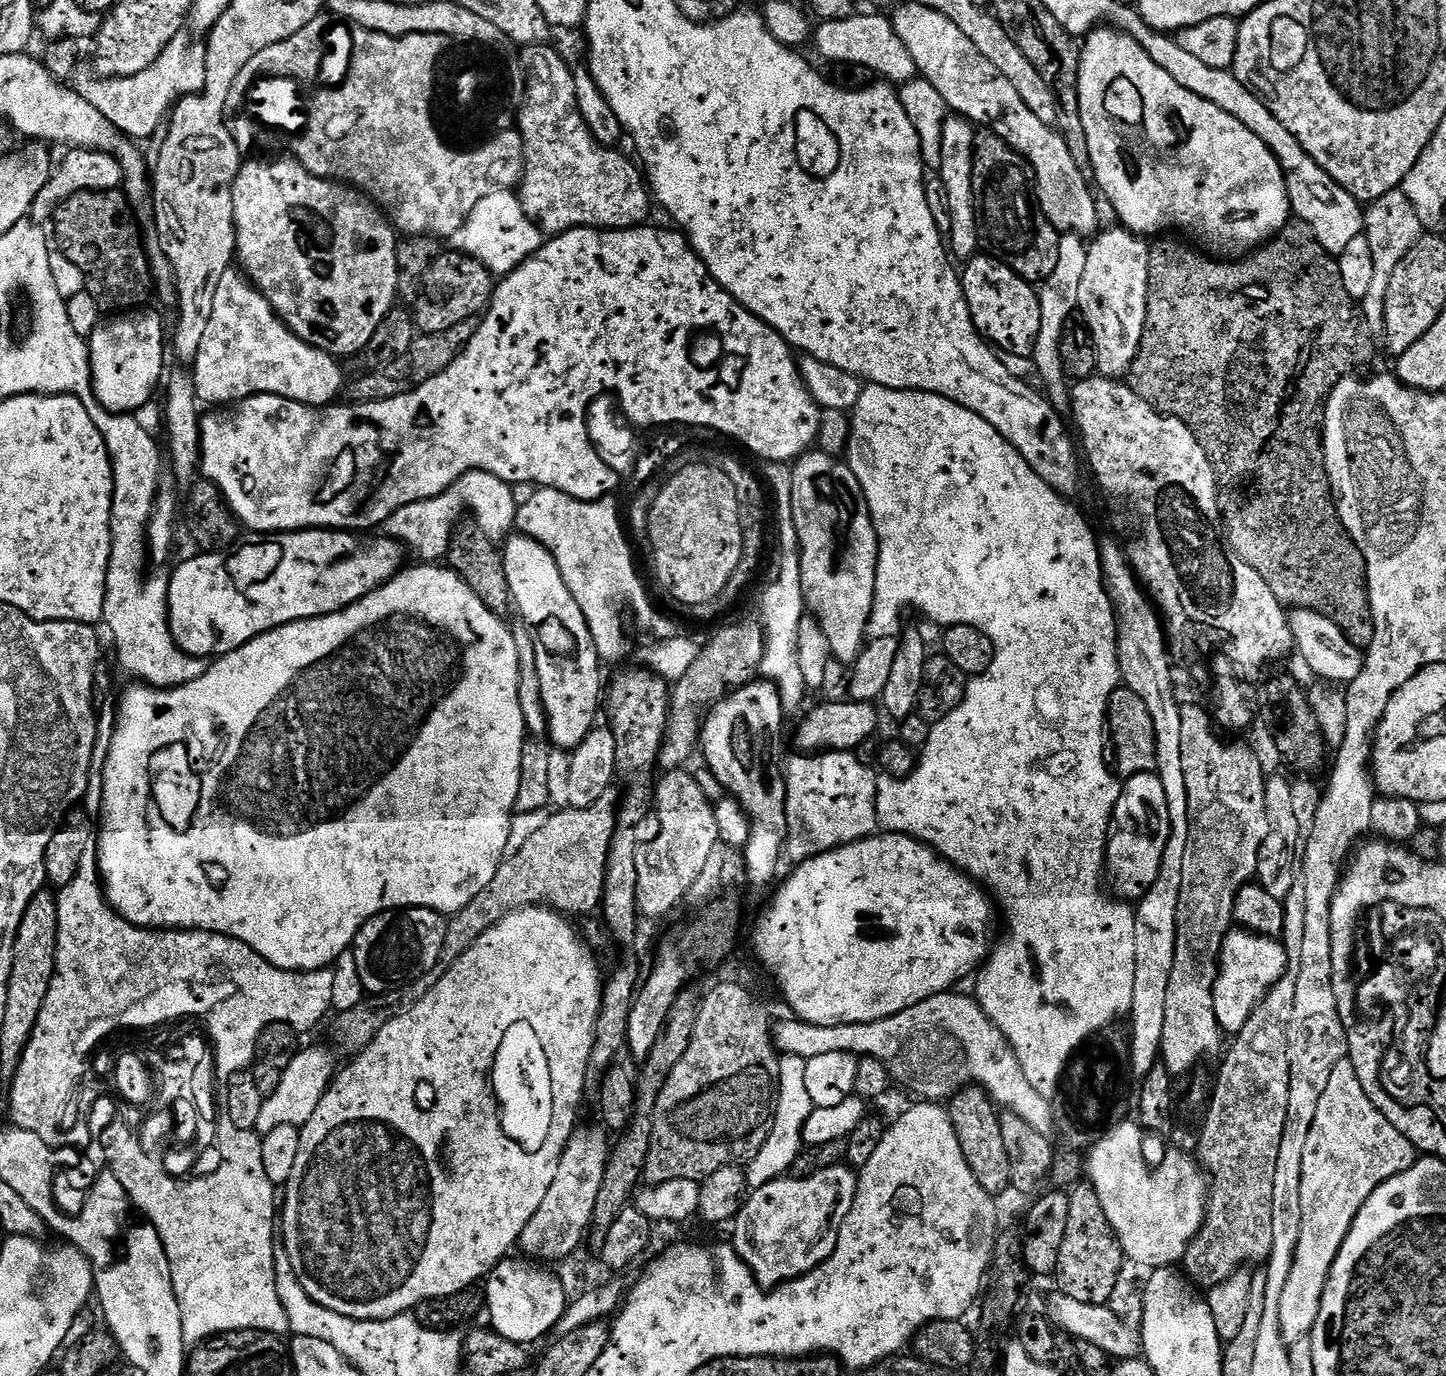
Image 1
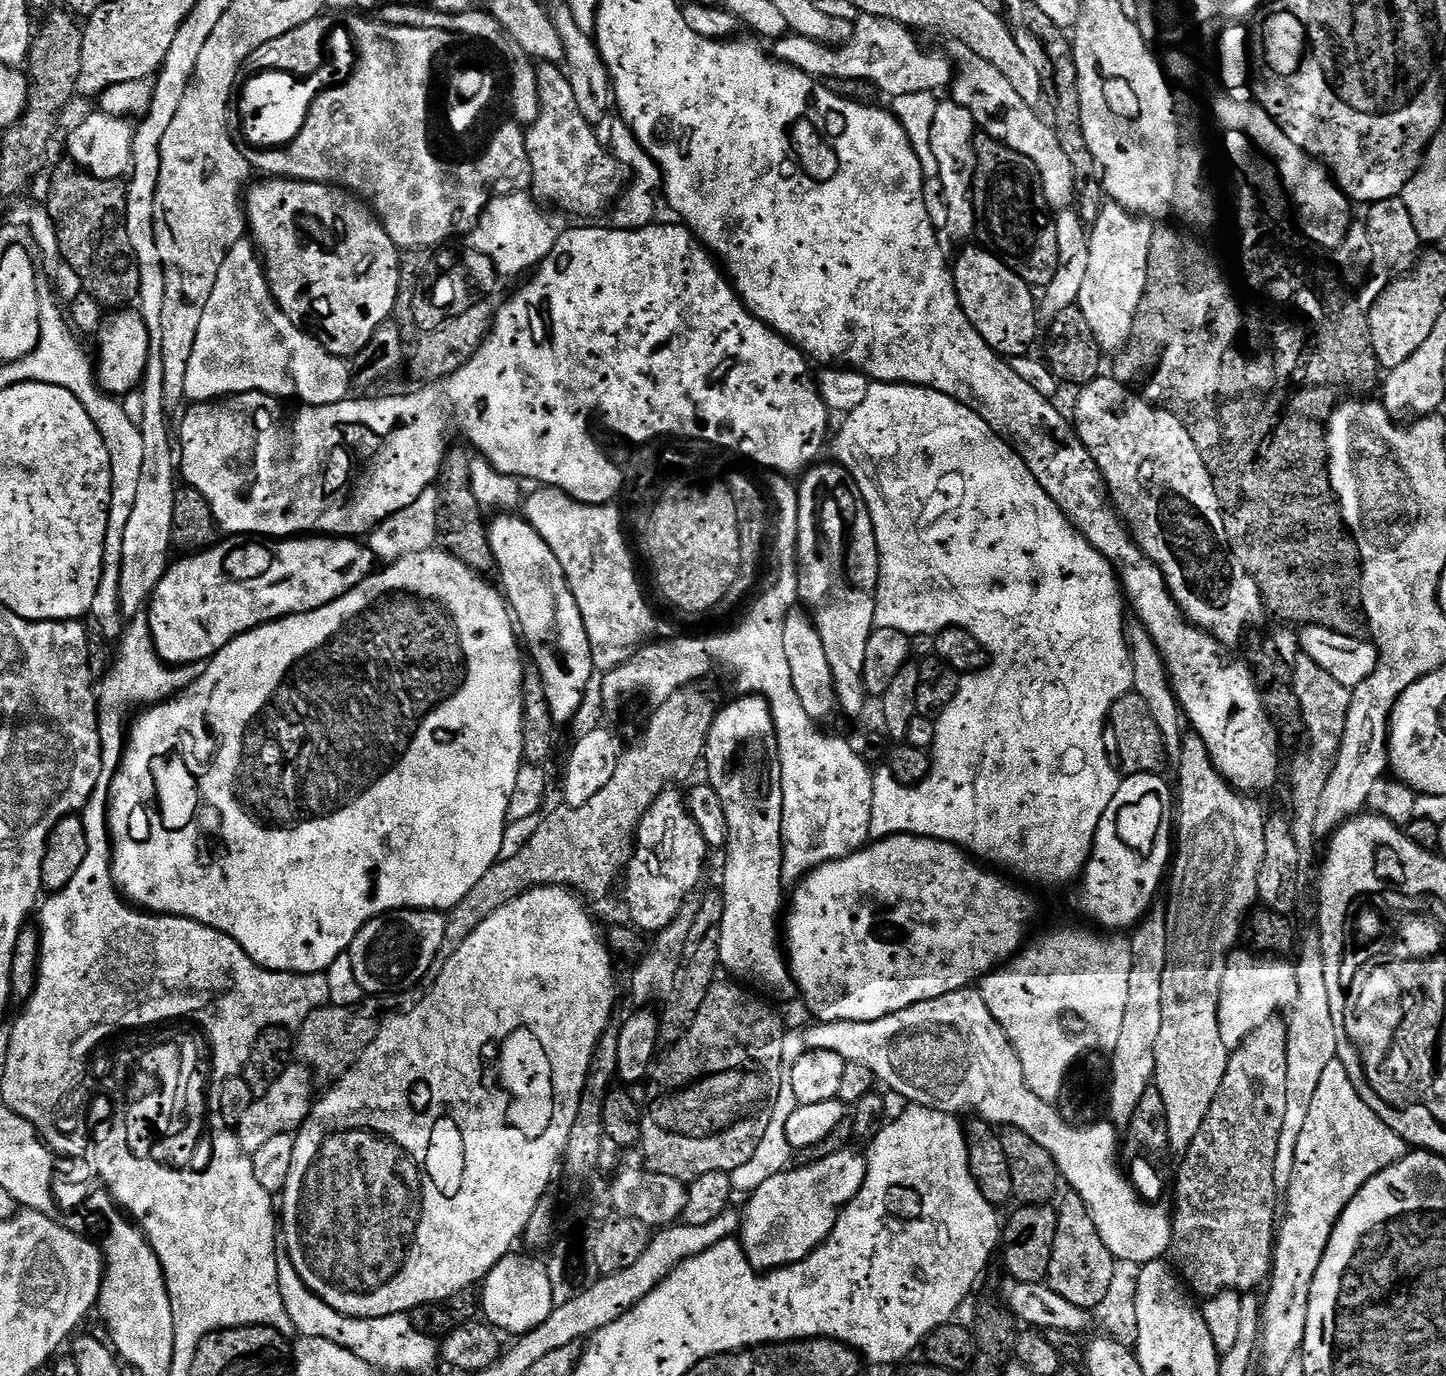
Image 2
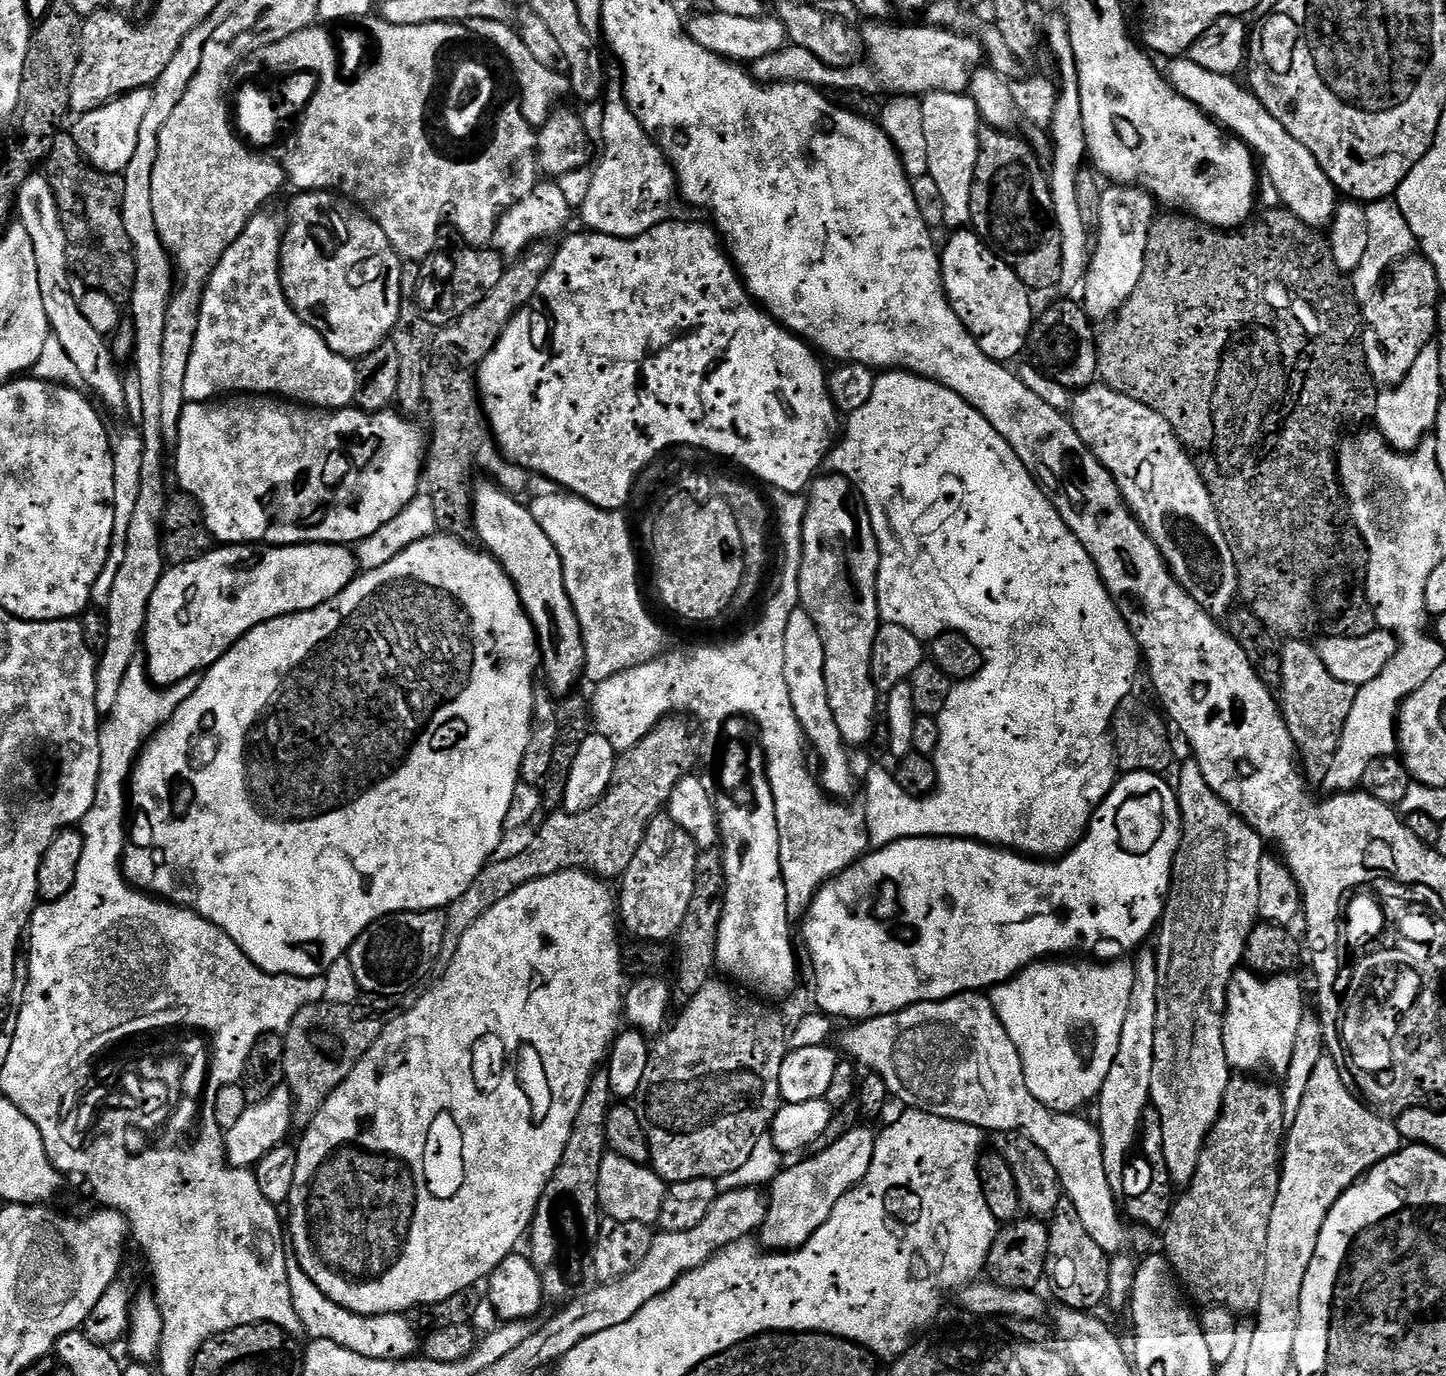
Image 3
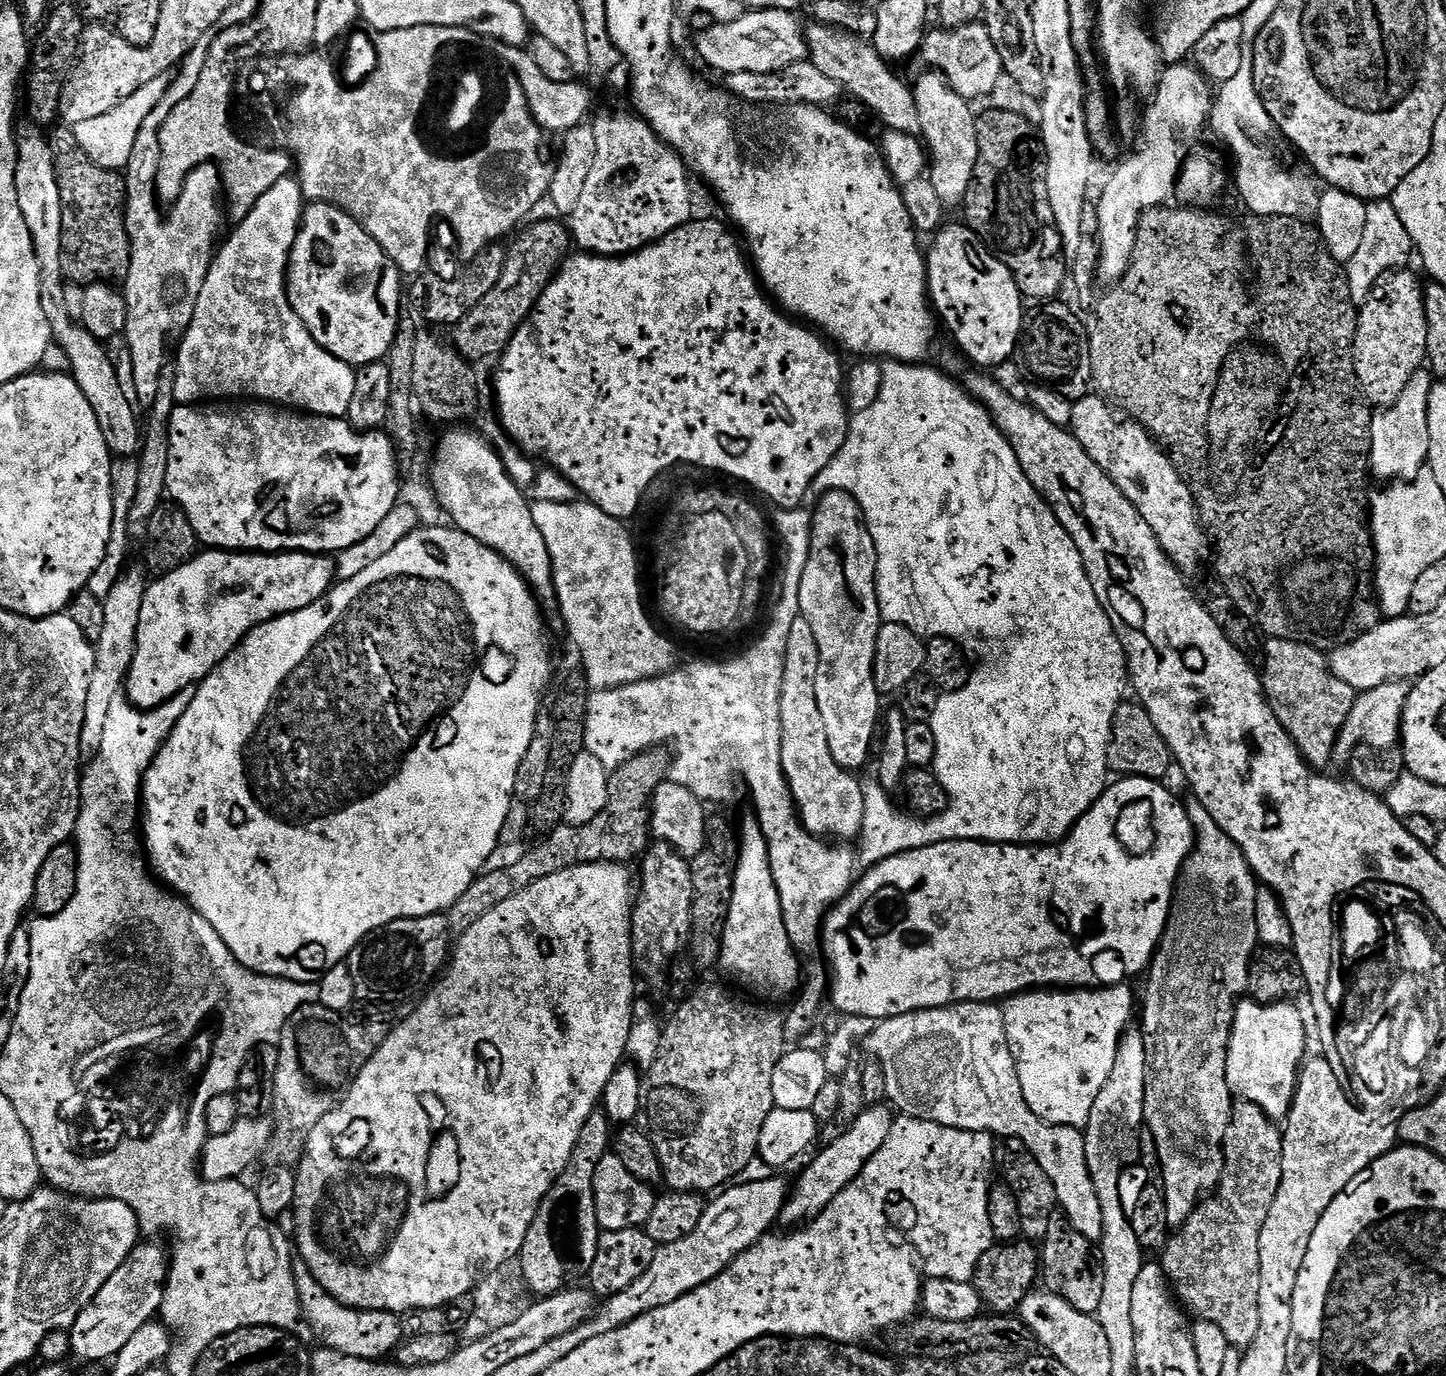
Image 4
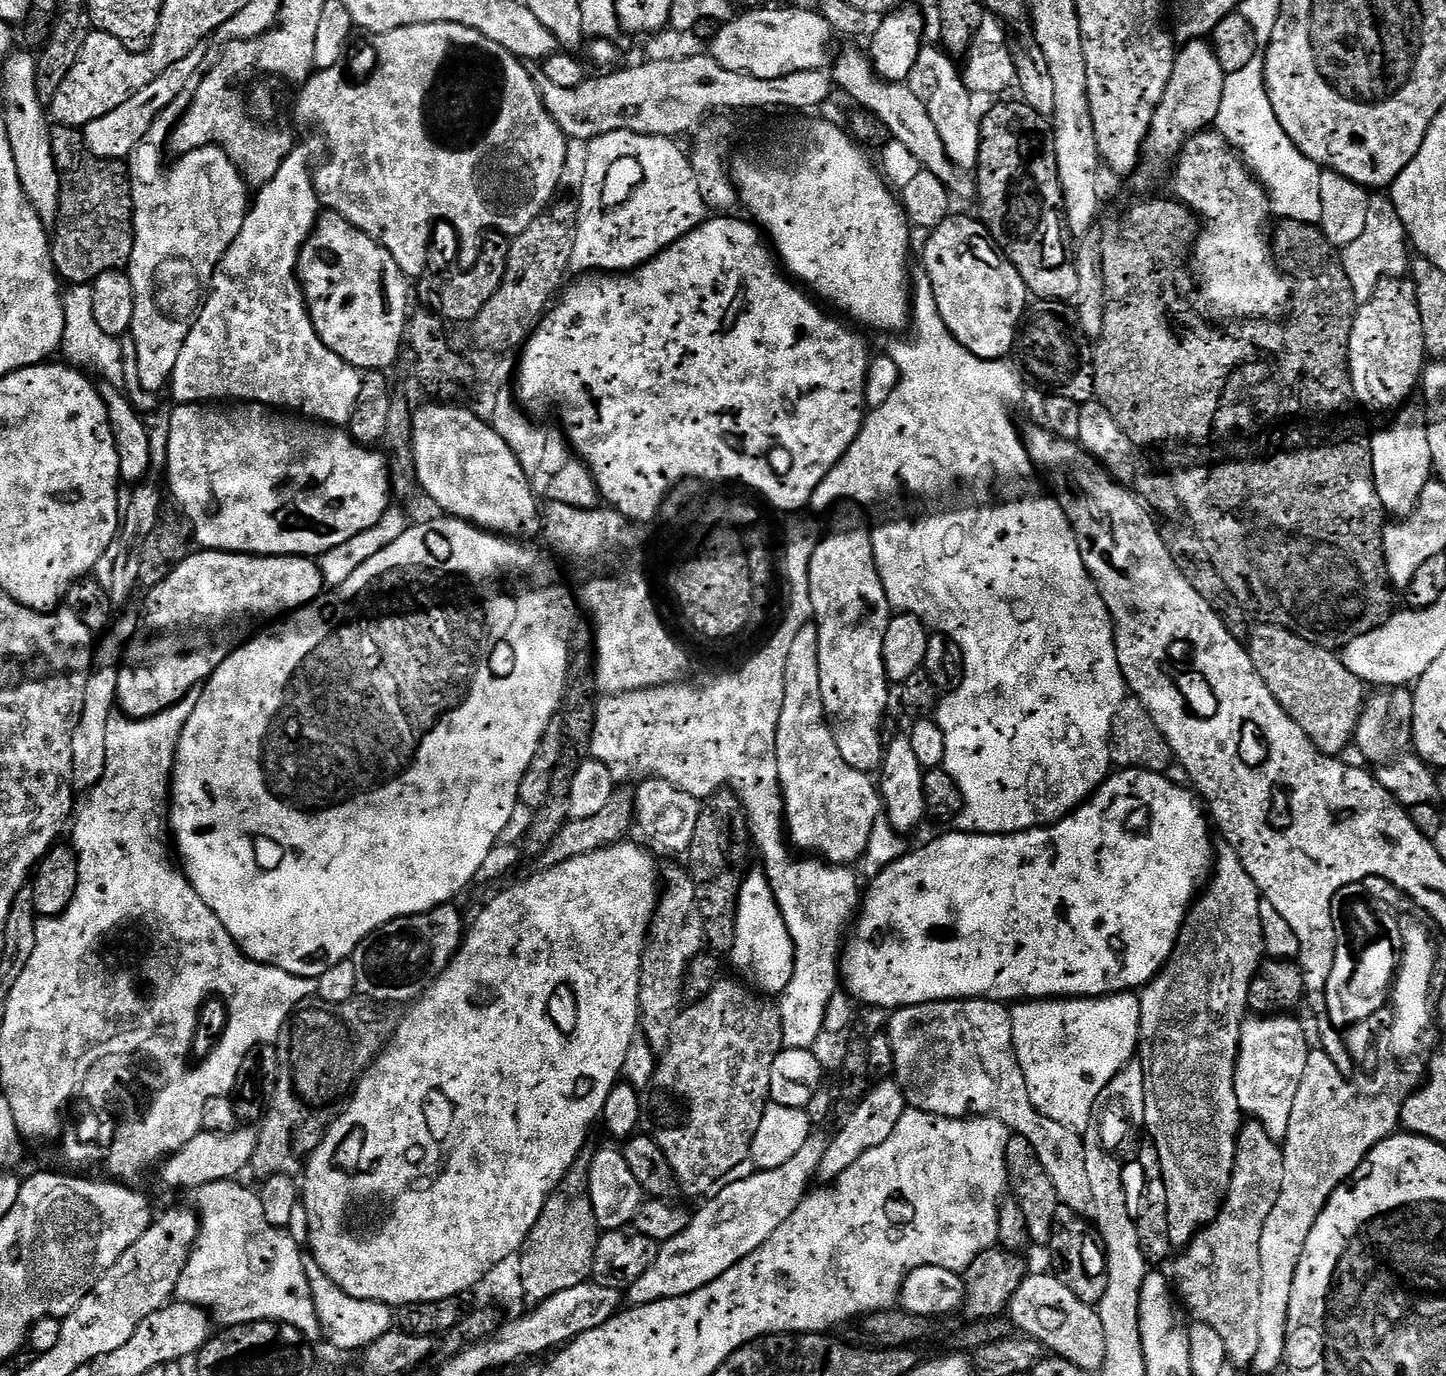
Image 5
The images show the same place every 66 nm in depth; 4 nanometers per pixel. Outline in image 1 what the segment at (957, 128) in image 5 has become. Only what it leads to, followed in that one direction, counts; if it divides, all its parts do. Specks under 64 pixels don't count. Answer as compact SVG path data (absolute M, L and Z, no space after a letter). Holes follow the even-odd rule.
M949 115L941 127L941 170L938 177L949 191L950 228L946 233L946 244L957 261L967 262L977 255L982 241L976 228L972 171L974 158L972 148L976 145L977 129L965 117ZM977 247L977 248L976 248ZM956 256L957 257L956 257Z

